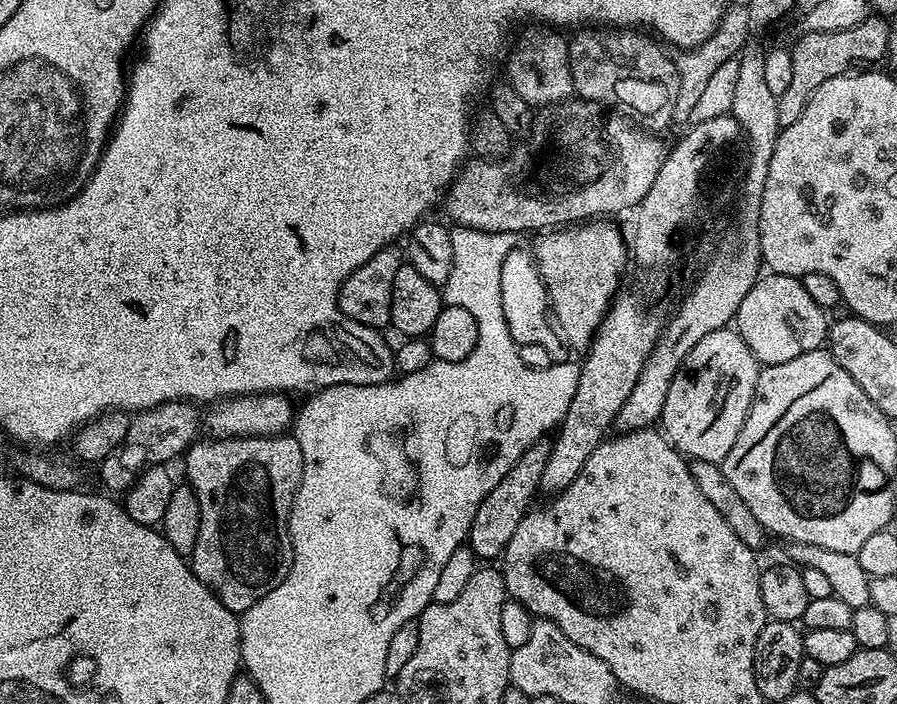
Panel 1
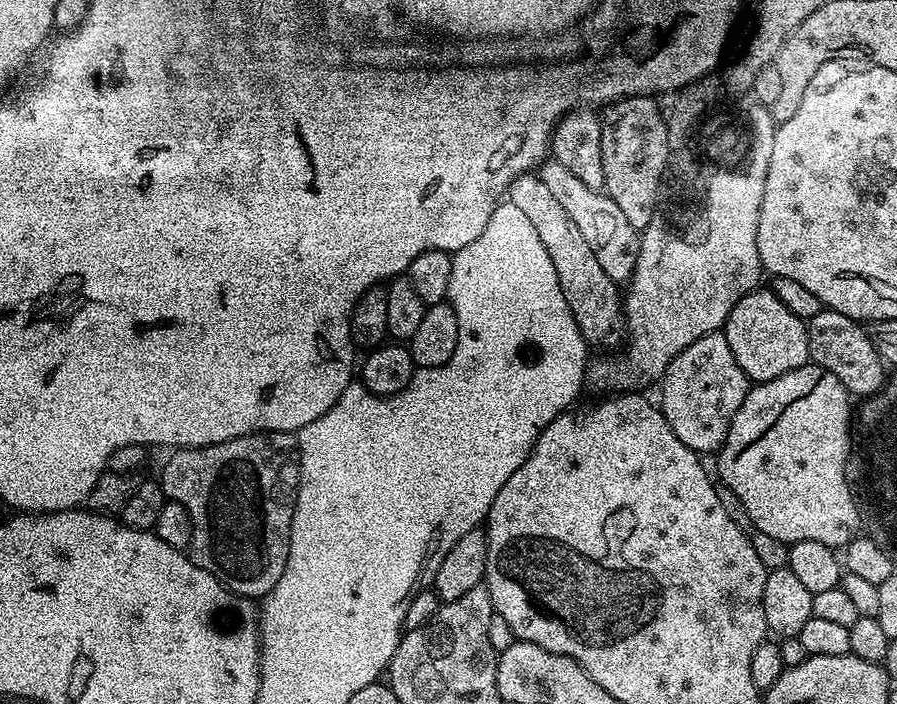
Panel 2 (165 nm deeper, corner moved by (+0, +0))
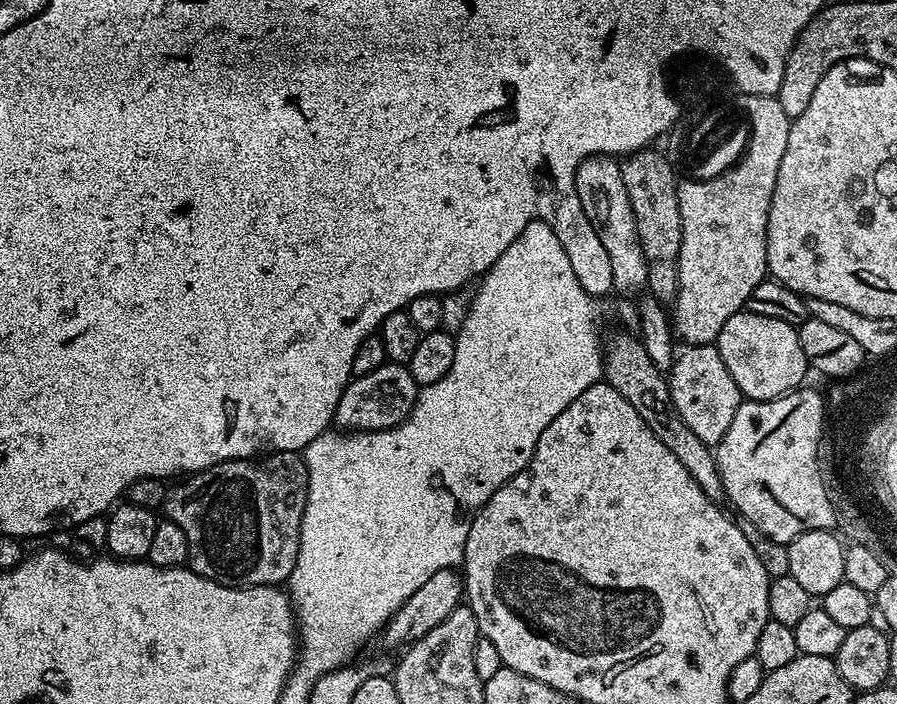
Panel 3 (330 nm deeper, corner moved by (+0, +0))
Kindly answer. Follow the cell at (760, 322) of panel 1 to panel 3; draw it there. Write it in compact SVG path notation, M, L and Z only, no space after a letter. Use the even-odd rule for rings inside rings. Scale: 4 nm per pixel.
M741 310L726 321L714 343L744 400L773 400L785 396L801 387L805 383L804 375L810 372L799 331L791 324L778 322L778 318Z

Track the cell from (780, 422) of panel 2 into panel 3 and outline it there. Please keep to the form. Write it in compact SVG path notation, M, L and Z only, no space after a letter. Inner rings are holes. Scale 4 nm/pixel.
M808 387L795 388L773 400L744 400L734 414L734 422L730 422L730 430L714 448L727 503L732 503L743 519L754 522L766 538L785 546L798 534L833 527L833 514L828 512L828 500L824 500L820 480L814 479L812 465L816 432L820 432L820 403L825 397Z

